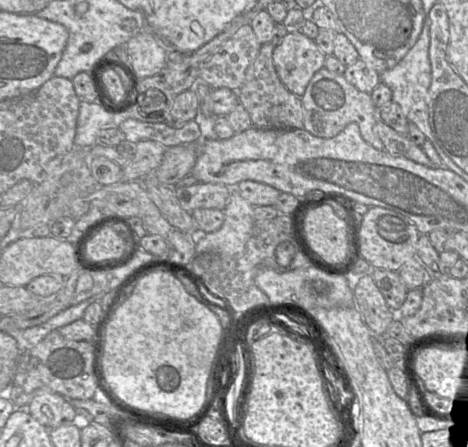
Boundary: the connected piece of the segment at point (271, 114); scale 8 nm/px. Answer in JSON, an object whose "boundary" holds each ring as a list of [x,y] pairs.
{"boundary":[[[276,23],[272,39],[261,44],[254,62],[248,67],[242,86],[236,91],[239,104],[249,113],[253,127],[260,129],[302,129],[304,111],[301,98],[290,92],[281,82],[273,64],[273,51],[288,34],[282,23]]]}

